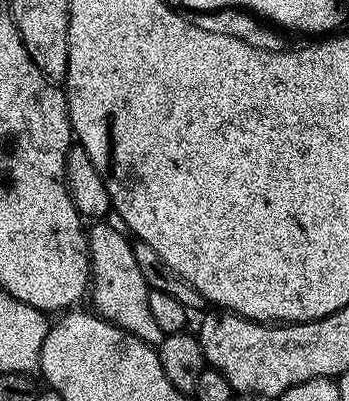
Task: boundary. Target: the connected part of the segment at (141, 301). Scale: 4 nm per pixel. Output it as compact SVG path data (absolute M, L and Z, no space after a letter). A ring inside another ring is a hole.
M93 223L88 226L89 234L89 268L91 270L92 308L104 321L118 325L123 331L134 333L140 341L148 345L158 346L165 338L164 331L155 323L151 315L149 302L149 285L143 279L143 271L139 271L139 263L135 263L133 241L128 236L106 223Z

